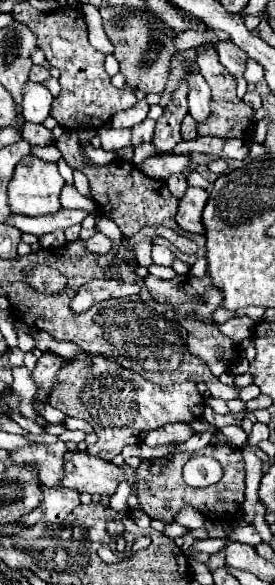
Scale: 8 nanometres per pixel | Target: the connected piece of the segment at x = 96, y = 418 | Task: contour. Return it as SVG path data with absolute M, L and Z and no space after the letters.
M91 355L91 365L83 365L81 359L69 359L57 377L61 377L61 385L53 389L49 403L69 417L87 421L95 429L99 439L87 451L105 461L119 455L125 445L145 441L147 433L161 425L175 421L191 423L203 413L203 397L193 381L161 387L101 355Z

